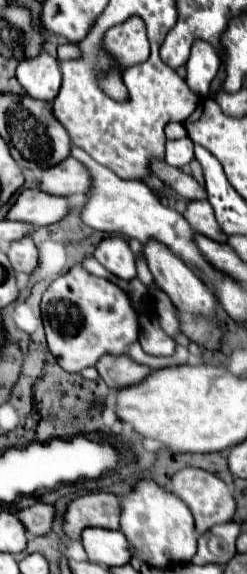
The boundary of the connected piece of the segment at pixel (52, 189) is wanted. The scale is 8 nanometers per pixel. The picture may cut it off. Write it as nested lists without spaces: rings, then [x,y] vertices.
[[[72,156],[62,160],[60,164],[46,168],[40,180],[40,190],[52,196],[68,196],[68,194],[86,194],[88,192],[88,170]]]

